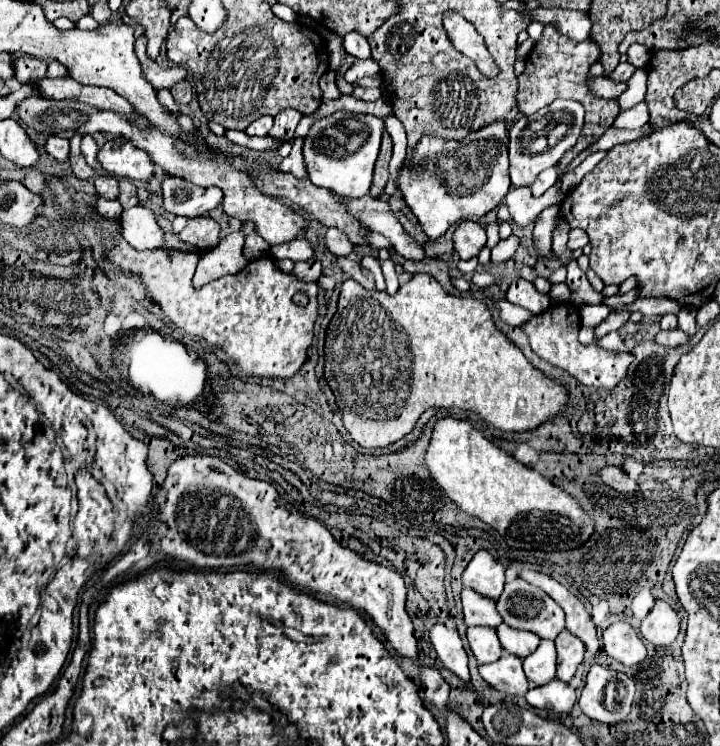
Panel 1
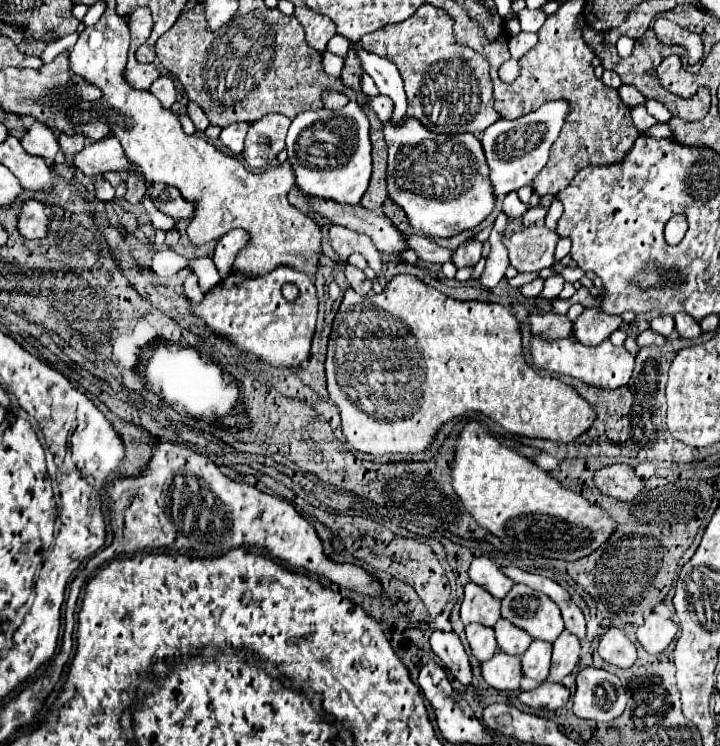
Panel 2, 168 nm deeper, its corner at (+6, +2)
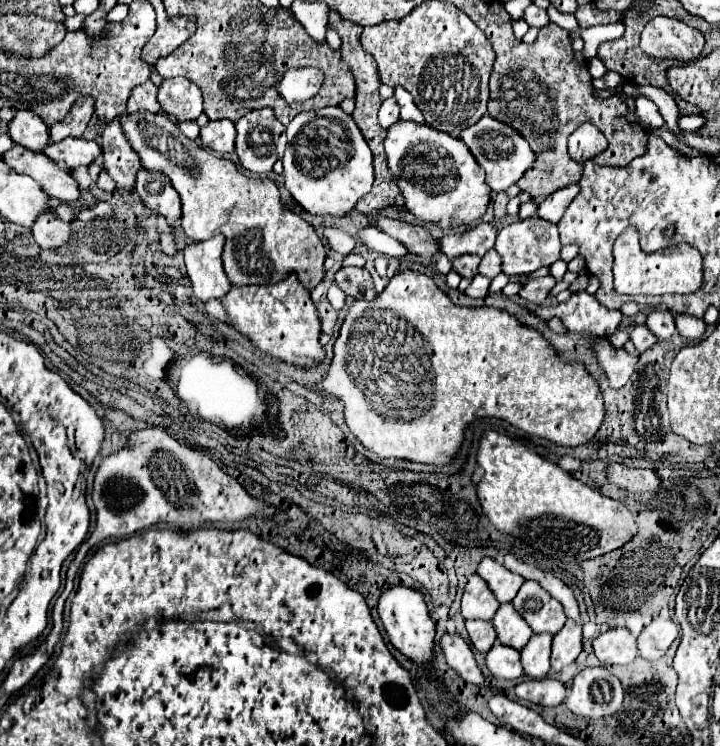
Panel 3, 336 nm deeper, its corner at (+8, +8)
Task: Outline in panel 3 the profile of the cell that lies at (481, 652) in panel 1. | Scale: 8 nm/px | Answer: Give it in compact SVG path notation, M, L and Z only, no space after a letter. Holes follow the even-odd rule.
M466 621L466 629L470 635L472 645L480 651L480 653L488 653L496 641L496 631L494 625L488 621Z

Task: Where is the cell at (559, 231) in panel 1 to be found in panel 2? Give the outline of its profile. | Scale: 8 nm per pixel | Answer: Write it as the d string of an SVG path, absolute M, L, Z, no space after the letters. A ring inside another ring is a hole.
M554 199L550 209L548 209L548 213L546 213L546 227L548 229L556 229L556 223L560 219L560 215L562 215L562 203L558 199Z

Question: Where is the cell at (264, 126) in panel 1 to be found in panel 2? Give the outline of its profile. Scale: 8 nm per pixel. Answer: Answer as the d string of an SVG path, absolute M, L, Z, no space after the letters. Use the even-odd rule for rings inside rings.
M234 123L222 129L220 133L220 141L224 143L224 147L228 147L234 155L240 155L244 149L244 137L246 137L246 129L250 127L250 123Z

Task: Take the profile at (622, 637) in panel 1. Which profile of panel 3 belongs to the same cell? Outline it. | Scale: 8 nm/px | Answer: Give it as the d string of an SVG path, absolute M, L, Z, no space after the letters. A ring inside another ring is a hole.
M616 627L602 633L600 637L594 639L592 647L596 657L604 665L626 665L632 663L638 655L636 637L624 627Z

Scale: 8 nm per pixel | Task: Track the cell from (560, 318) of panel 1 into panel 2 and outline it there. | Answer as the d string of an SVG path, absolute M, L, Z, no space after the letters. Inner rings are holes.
M532 337L532 359L538 369L546 369L560 375L576 377L588 385L594 387L606 387L606 389L618 389L624 387L634 369L634 355L630 355L624 347L616 347L606 339L604 343L596 347L586 347L582 343L574 343L572 339L560 339L560 341L544 341L540 337Z

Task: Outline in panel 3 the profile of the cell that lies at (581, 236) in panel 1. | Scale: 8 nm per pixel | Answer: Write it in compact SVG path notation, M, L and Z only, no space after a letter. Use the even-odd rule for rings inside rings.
M490 249L490 251L482 257L482 261L480 261L480 265L478 265L478 273L494 279L500 271L502 271L502 259L500 259L500 255L496 253L496 249Z

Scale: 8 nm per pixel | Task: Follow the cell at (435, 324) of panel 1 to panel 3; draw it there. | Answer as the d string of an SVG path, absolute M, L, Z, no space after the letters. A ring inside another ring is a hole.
M412 269L398 271L386 285L386 289L372 301L354 301L344 317L340 335L334 343L334 359L330 363L328 375L322 381L324 391L336 395L338 399L344 401L344 419L352 435L370 451L374 451L378 457L398 457L398 459L410 459L410 461L420 461L420 463L430 463L430 465L444 465L450 463L452 457L458 453L460 443L462 443L462 431L464 427L474 421L476 417L496 417L504 419L508 423L514 423L514 427L522 429L524 433L532 437L544 437L552 443L558 445L580 445L588 443L594 433L598 431L602 417L604 417L604 405L602 405L602 395L596 385L596 381L584 371L582 365L570 363L570 361L560 361L550 347L550 343L532 327L522 325L514 315L508 311L500 311L496 307L460 307L450 301L450 297L436 287L434 279L428 275L422 275Z

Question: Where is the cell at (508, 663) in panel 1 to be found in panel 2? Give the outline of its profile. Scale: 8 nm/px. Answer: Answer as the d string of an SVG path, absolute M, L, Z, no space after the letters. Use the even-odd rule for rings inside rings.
M498 651L492 659L482 663L482 677L494 689L506 689L506 691L520 689L522 679L520 659Z

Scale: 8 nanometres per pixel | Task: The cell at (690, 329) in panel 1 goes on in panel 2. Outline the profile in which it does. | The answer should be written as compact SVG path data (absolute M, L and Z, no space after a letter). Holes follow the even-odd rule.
M678 313L678 315L674 315L674 319L676 319L676 331L678 331L680 337L684 337L684 339L696 339L696 337L700 337L702 329L700 329L700 325L698 325L696 319L692 319L686 313Z

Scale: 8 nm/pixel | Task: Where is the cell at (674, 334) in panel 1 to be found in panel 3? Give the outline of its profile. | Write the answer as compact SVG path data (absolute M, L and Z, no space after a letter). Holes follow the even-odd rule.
M638 325L638 327L634 327L634 331L630 333L630 339L632 339L634 347L638 349L638 353L646 351L648 347L652 347L652 345L658 341L656 335L654 335L646 325Z

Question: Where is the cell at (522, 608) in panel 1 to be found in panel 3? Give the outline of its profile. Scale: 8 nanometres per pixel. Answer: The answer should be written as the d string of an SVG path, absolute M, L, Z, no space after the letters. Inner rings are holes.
M524 581L512 599L514 609L522 615L522 619L532 627L534 633L558 633L564 623L564 611L554 597L548 597L536 581Z

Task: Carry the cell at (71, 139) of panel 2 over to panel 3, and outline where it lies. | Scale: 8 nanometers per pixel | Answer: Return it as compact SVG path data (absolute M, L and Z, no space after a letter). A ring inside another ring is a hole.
M78 99L72 107L72 111L58 123L50 127L50 139L60 141L66 137L82 137L90 117L94 113L94 101L88 99Z

